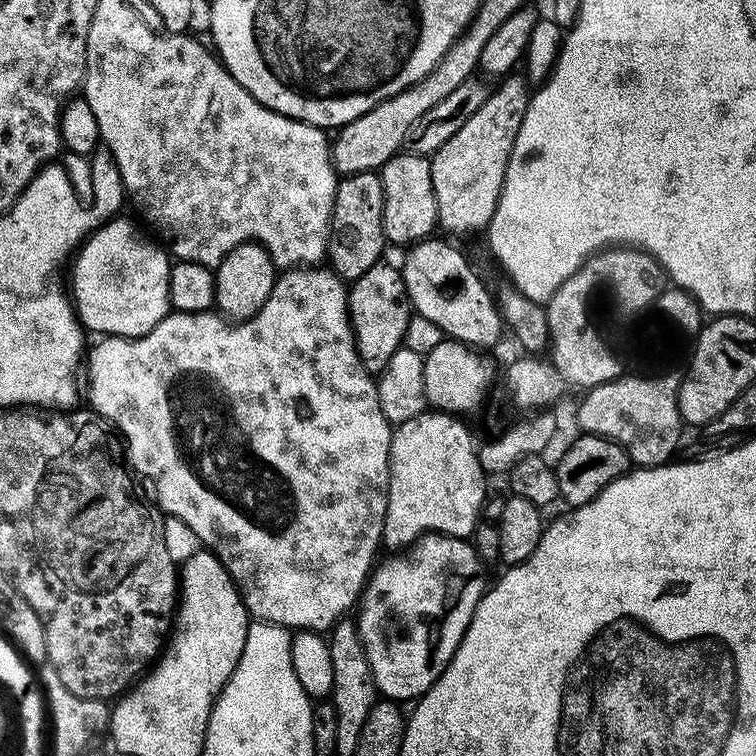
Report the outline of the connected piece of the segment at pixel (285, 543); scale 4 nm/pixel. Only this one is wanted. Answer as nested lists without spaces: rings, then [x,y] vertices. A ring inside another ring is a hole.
[[[301,266],[298,268],[290,268],[281,271],[276,278],[276,285],[270,294],[270,298],[262,306],[262,310],[258,310],[258,314],[254,314],[248,320],[242,320],[236,323],[228,323],[223,315],[217,314],[215,311],[207,312],[178,312],[172,310],[168,316],[162,318],[160,322],[149,333],[142,337],[122,337],[105,335],[96,345],[91,345],[90,351],[86,356],[86,376],[88,372],[88,384],[86,380],[86,400],[90,403],[91,411],[96,412],[99,416],[105,416],[110,423],[115,426],[117,432],[126,441],[127,447],[130,449],[131,455],[135,457],[134,463],[136,468],[154,485],[154,492],[160,495],[158,504],[168,516],[176,516],[182,522],[186,522],[186,526],[190,526],[190,530],[194,530],[194,534],[198,534],[201,545],[207,551],[212,552],[224,564],[225,569],[229,572],[229,576],[240,592],[240,597],[244,601],[245,607],[248,609],[249,617],[255,618],[257,621],[266,624],[278,624],[281,628],[289,630],[303,630],[306,632],[327,633],[340,620],[345,619],[349,615],[348,612],[357,607],[358,601],[364,591],[365,584],[368,583],[368,577],[374,568],[374,561],[377,559],[376,551],[381,551],[382,541],[384,539],[384,519],[386,518],[386,506],[388,505],[388,484],[391,481],[392,463],[389,460],[391,454],[391,442],[393,425],[384,413],[384,406],[380,389],[377,381],[374,379],[373,373],[364,367],[364,361],[360,359],[360,352],[356,348],[356,333],[352,331],[352,317],[350,315],[350,305],[348,302],[349,285],[341,280],[331,267],[328,266]]]

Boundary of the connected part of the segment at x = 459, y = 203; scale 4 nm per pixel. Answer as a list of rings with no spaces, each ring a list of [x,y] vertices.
[[[509,74],[499,81],[500,84],[491,89],[488,97],[476,112],[470,114],[468,120],[458,128],[457,133],[430,156],[432,161],[432,181],[438,202],[438,224],[448,232],[480,232],[487,229],[494,218],[498,198],[502,194],[502,186],[506,178],[506,166],[512,153],[514,142],[518,138],[518,130],[522,126],[522,118],[528,109],[530,84],[523,75]]]

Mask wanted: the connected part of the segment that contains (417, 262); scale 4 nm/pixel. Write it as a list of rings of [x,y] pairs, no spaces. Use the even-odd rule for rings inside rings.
[[[429,238],[420,240],[417,244],[411,245],[407,249],[408,257],[402,263],[404,274],[404,285],[408,291],[408,299],[412,302],[412,307],[424,320],[429,320],[432,324],[437,324],[441,328],[445,337],[459,340],[460,343],[468,345],[469,348],[477,350],[488,350],[500,340],[500,335],[505,335],[506,325],[500,315],[499,307],[494,299],[493,293],[488,292],[486,285],[480,281],[480,276],[468,265],[468,260],[452,244],[447,244],[444,240]]]

